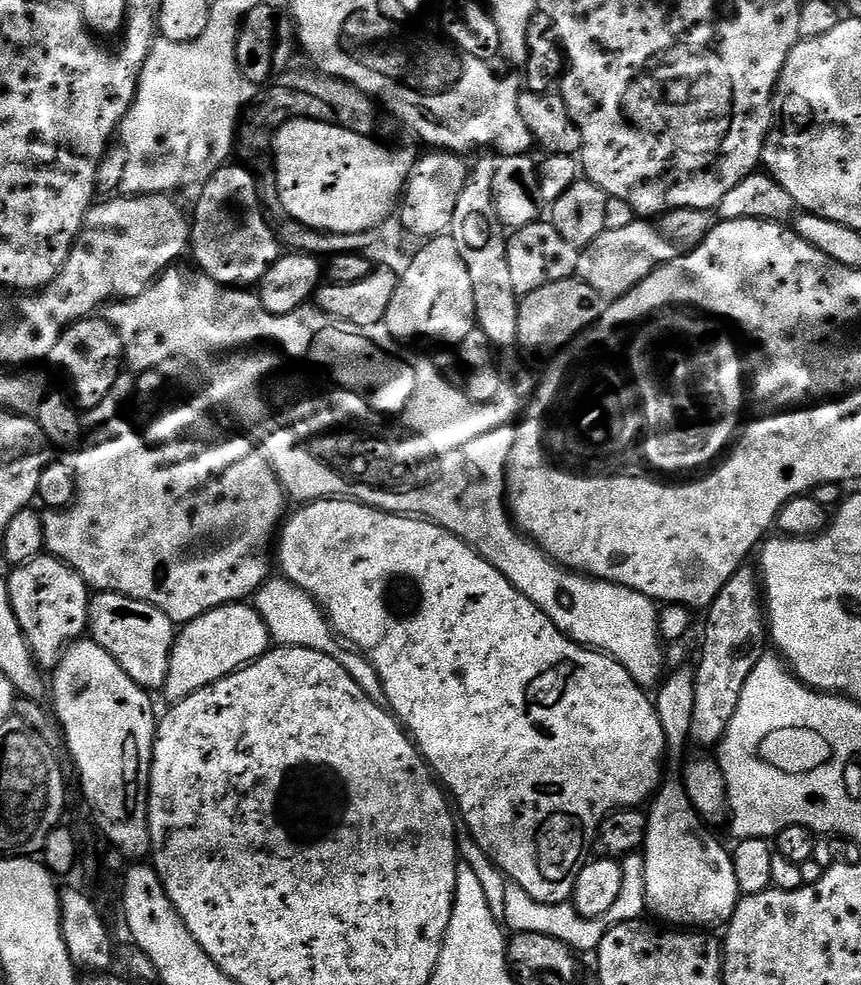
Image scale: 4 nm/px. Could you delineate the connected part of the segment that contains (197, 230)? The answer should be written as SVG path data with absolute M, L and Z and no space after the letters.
M225 163L213 172L199 189L200 201L196 213L190 216L190 256L200 263L199 271L214 282L225 286L256 286L268 267L280 259L282 245L273 225L271 228L264 217L260 192L256 189L257 177L247 167L232 163Z

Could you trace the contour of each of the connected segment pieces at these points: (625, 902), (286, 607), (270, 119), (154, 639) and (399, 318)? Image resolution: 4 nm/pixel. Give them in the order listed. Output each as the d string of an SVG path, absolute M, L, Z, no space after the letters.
M626 878L622 882L622 890L618 890L618 898L610 910L606 910L604 916L598 918L586 918L578 914L578 910L571 902L567 904L539 904L522 886L509 882L506 886L505 913L506 918L502 921L503 927L509 933L525 932L526 934L546 934L550 938L558 938L558 942L566 942L573 952L577 954L595 953L597 946L609 928L622 922L639 920L645 915L646 907L644 895L646 894L646 882L642 878Z
M272 578L262 585L254 597L256 613L264 620L268 627L268 635L277 645L285 648L309 648L324 652L328 656L335 656L336 661L349 672L362 686L364 693L376 704L385 703L384 687L372 665L361 653L355 650L340 652L342 644L334 635L332 625L328 623L320 606L305 592L300 591L295 585L289 584L283 578Z
M277 83L275 86L273 86L273 88L268 88L268 89L267 88L268 87L265 87L263 90L260 90L260 91L265 90L265 92L258 93L256 96L256 101L254 101L255 100L255 96L254 96L254 99L251 101L251 103L249 103L247 105L247 107L245 107L243 109L242 115L238 121L238 127L236 129L236 138L234 141L235 155L237 157L240 155L241 158L239 157L239 159L241 161L244 161L246 164L248 164L252 160L254 160L254 162L256 162L256 158L258 158L258 174L268 174L268 173L271 173L273 171L274 157L272 154L272 141L275 137L276 129L282 127L284 125L284 123L286 123L287 120L299 120L299 119L301 119L301 120L327 120L329 122L336 120L336 115L334 114L334 110L330 110L330 106L326 106L326 102L322 102L322 98L314 98L314 94L306 94L306 90L294 90L293 88L287 88L286 86L282 86L279 83Z
M96 592L88 601L88 632L91 639L109 652L126 674L130 674L138 687L163 689L172 653L174 625L162 610L117 592Z
M451 234L433 236L416 252L416 257L408 264L405 272L399 273L394 290L394 298L390 298L390 308L384 315L384 325L396 340L437 340L440 346L459 346L462 338L477 327L476 307L474 306L474 286L470 283L470 270L466 270L466 262L462 262L462 254L458 254L458 242L454 242Z

